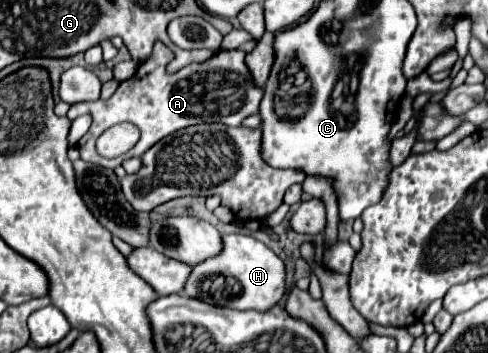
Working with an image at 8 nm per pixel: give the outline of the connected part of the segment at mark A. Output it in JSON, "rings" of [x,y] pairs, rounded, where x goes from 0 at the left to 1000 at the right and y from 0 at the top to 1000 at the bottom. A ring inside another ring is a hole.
{"rings":[[[316,122],[316,150],[303,173],[295,173],[275,218],[246,235],[238,263],[225,280],[193,286],[193,292],[156,292],[139,314],[139,337],[156,337],[164,326],[189,331],[189,360],[160,399],[160,422],[172,456],[205,467],[213,479],[238,479],[254,450],[295,439],[316,405],[332,388],[352,382],[365,365],[406,354],[406,348],[455,348],[471,360],[496,354],[496,343],[533,314],[533,286],[541,269],[541,246],[520,235],[516,207],[500,178],[504,150],[496,139],[447,144],[430,167],[414,178],[393,178],[369,195],[357,212],[340,207],[340,190],[357,164],[355,147],[332,122]],[[238,348],[275,348],[287,365],[287,399],[250,445],[213,450],[197,433],[197,394]]]}

